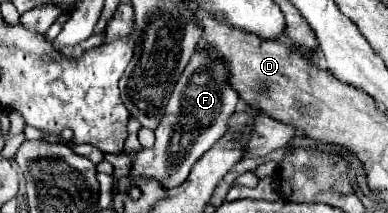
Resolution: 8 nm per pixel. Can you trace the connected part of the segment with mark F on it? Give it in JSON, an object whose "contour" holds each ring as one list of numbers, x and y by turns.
{"contour":[[196,50,178,84,174,86,160,126,154,130,154,146,142,148,142,152,134,154,134,174,154,176,170,188,180,186,188,178,194,162,224,136,228,128,226,120,232,116,238,102,238,94,228,86,228,70,224,62,206,56,202,50]]}

